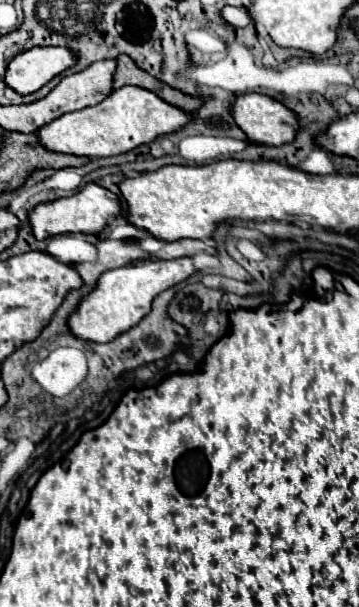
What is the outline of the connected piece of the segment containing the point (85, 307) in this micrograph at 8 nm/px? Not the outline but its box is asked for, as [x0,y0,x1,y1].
[67,258,195,342]

